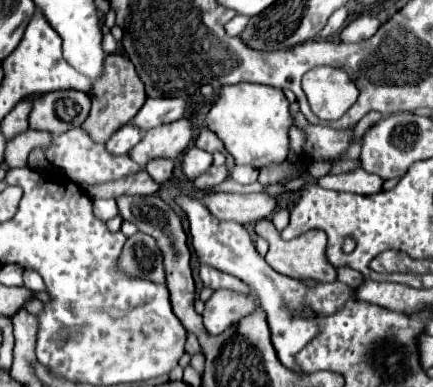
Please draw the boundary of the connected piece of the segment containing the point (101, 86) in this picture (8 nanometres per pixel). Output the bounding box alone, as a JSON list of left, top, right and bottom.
[81,55,145,143]

